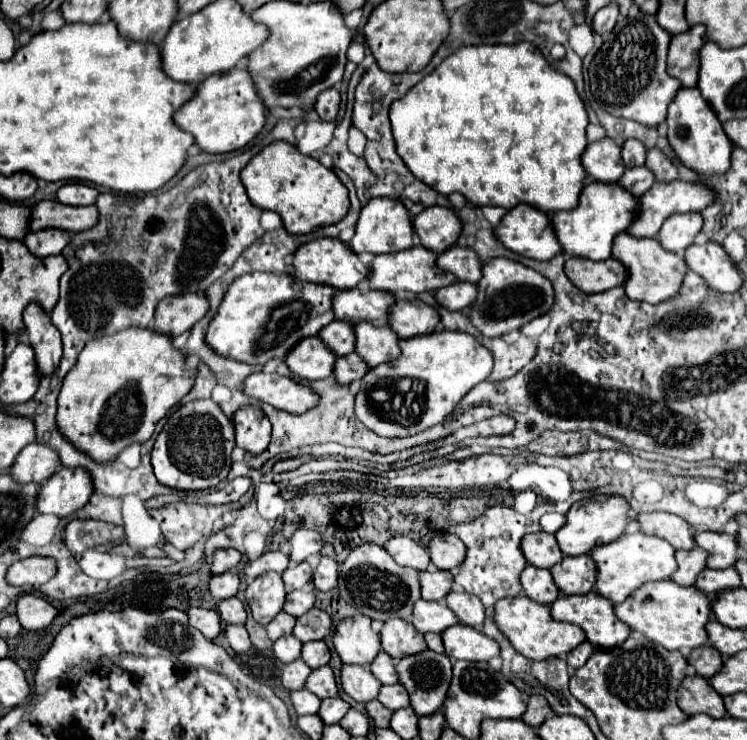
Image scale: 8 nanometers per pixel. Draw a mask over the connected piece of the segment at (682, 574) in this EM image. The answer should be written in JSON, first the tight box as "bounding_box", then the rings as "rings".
{"bounding_box":[672,547,708,587],"rings":[[[694,547],[690,551],[676,551],[676,559],[678,559],[678,571],[672,575],[672,579],[678,585],[688,587],[694,585],[698,573],[706,569],[708,553],[700,547]]]}

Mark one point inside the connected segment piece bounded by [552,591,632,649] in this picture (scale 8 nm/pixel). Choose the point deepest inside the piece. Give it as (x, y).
(592, 612)

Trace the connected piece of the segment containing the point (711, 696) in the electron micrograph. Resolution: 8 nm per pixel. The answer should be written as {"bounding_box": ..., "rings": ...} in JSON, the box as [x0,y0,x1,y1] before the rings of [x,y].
{"bounding_box":[678,675,728,717],"rings":[[[688,675],[686,681],[682,681],[682,689],[678,689],[678,705],[680,709],[686,711],[686,715],[698,713],[708,713],[712,717],[728,715],[722,697],[700,675]]]}

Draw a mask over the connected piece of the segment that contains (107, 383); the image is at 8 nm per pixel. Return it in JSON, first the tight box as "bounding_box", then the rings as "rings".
{"bounding_box":[56,329,196,465],"rings":[[[124,329],[122,333],[88,341],[76,365],[62,381],[56,413],[58,431],[78,451],[106,465],[114,461],[122,449],[134,443],[146,443],[152,437],[156,423],[190,391],[194,375],[196,371],[184,371],[184,355],[172,347],[172,339],[154,335],[150,329]]]}

